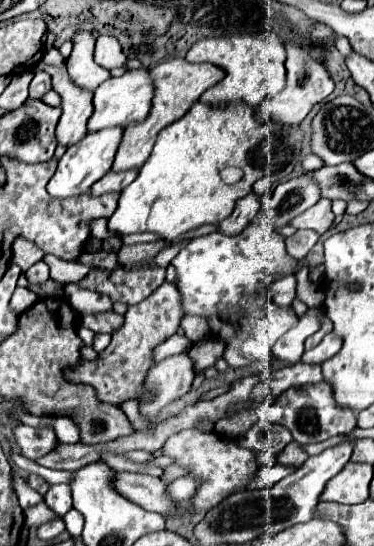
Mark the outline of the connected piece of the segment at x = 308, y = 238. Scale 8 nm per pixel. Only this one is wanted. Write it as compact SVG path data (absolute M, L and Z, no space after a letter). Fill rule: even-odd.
M298 230L294 236L286 238L286 250L294 258L304 258L312 246L318 242L320 234L314 230Z

